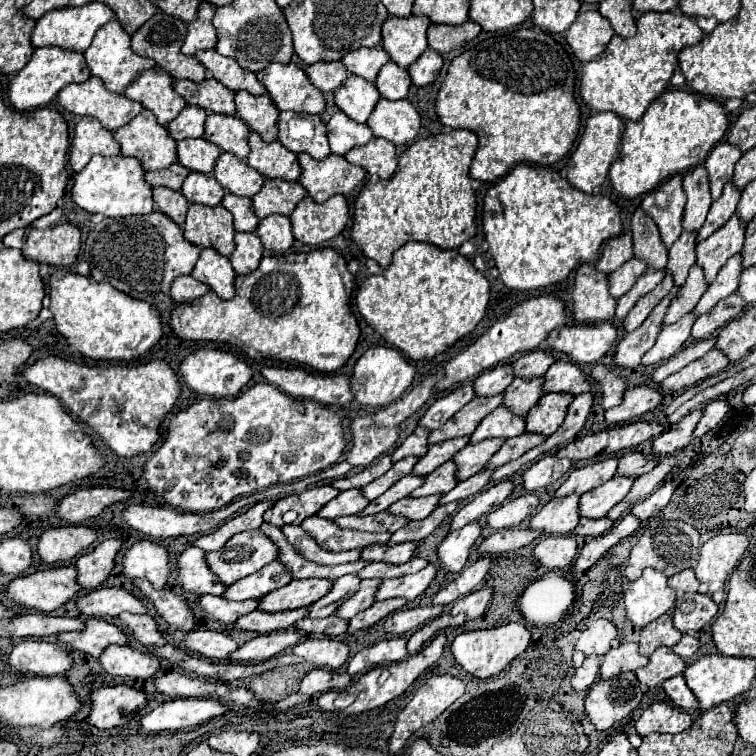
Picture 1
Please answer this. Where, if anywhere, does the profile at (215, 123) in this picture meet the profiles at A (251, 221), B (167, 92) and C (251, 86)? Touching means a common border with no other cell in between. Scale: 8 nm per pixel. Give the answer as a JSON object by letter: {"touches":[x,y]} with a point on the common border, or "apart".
{"A":"apart","B":"apart","C":"apart"}

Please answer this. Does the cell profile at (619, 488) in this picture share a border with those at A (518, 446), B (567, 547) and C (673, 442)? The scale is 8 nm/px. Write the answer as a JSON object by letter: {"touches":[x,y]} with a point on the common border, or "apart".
{"A":"apart","B":"apart","C":"apart"}

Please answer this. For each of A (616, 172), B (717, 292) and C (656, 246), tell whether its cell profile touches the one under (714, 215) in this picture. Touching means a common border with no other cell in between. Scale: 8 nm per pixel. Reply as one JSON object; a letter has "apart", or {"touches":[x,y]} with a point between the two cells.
{"A":"apart","B":"apart","C":"apart"}

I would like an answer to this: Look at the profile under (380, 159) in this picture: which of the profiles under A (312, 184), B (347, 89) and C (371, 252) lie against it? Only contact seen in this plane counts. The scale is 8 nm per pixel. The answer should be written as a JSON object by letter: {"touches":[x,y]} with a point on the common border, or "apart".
{"A":{"touches":[355,164]},"B":"apart","C":{"touches":[394,172]}}

